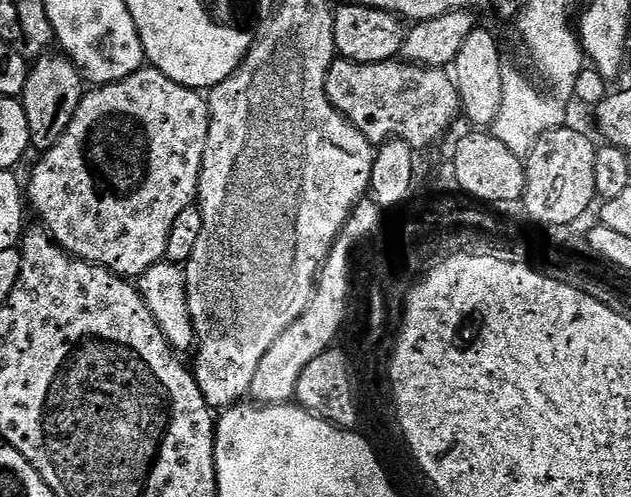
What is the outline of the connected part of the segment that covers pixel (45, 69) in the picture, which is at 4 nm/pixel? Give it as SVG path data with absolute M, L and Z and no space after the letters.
M50 52L35 59L20 97L23 111L26 112L27 126L30 128L29 145L40 154L52 148L61 138L86 92L85 83L76 66L65 55L54 55Z

